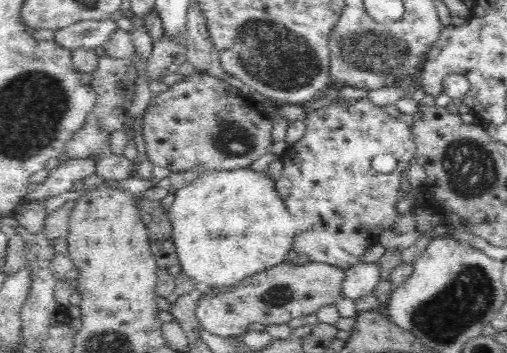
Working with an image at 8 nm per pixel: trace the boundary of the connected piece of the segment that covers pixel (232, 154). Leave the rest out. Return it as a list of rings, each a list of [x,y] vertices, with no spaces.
[[[196,72],[188,80],[178,82],[166,92],[155,94],[145,108],[142,119],[142,134],[146,142],[146,155],[153,166],[164,166],[171,172],[196,171],[198,174],[214,170],[233,171],[250,167],[254,160],[270,152],[273,147],[272,121],[264,105],[248,102],[244,94],[211,74]]]

